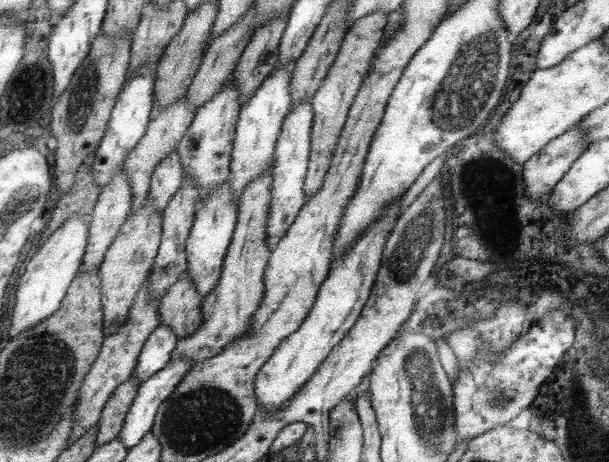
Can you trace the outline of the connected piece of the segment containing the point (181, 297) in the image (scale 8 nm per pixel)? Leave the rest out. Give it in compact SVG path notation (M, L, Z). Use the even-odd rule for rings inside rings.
M187 271L180 275L179 282L173 284L159 302L159 326L171 325L179 338L198 331L203 322L202 302L206 298L195 288L194 277Z

